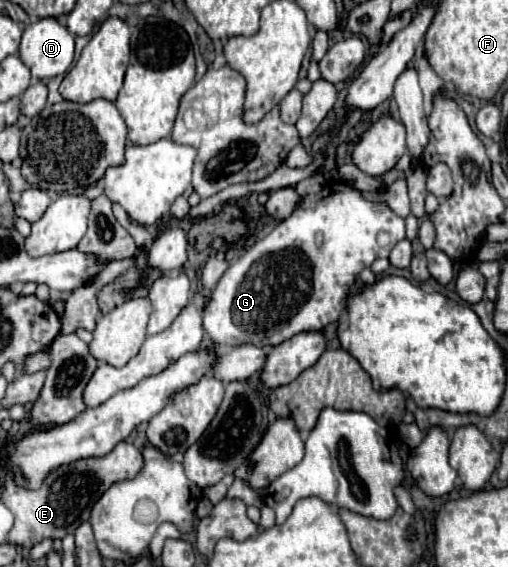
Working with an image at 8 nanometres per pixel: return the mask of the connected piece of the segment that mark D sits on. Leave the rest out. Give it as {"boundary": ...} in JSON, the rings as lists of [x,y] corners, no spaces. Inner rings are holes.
{"boundary":[[[53,17],[39,19],[39,21],[31,23],[29,27],[25,27],[23,39],[21,39],[21,45],[19,45],[19,57],[29,67],[33,79],[57,77],[57,75],[63,75],[73,63],[75,39],[67,31],[67,27],[61,25],[57,19],[53,19]]]}

